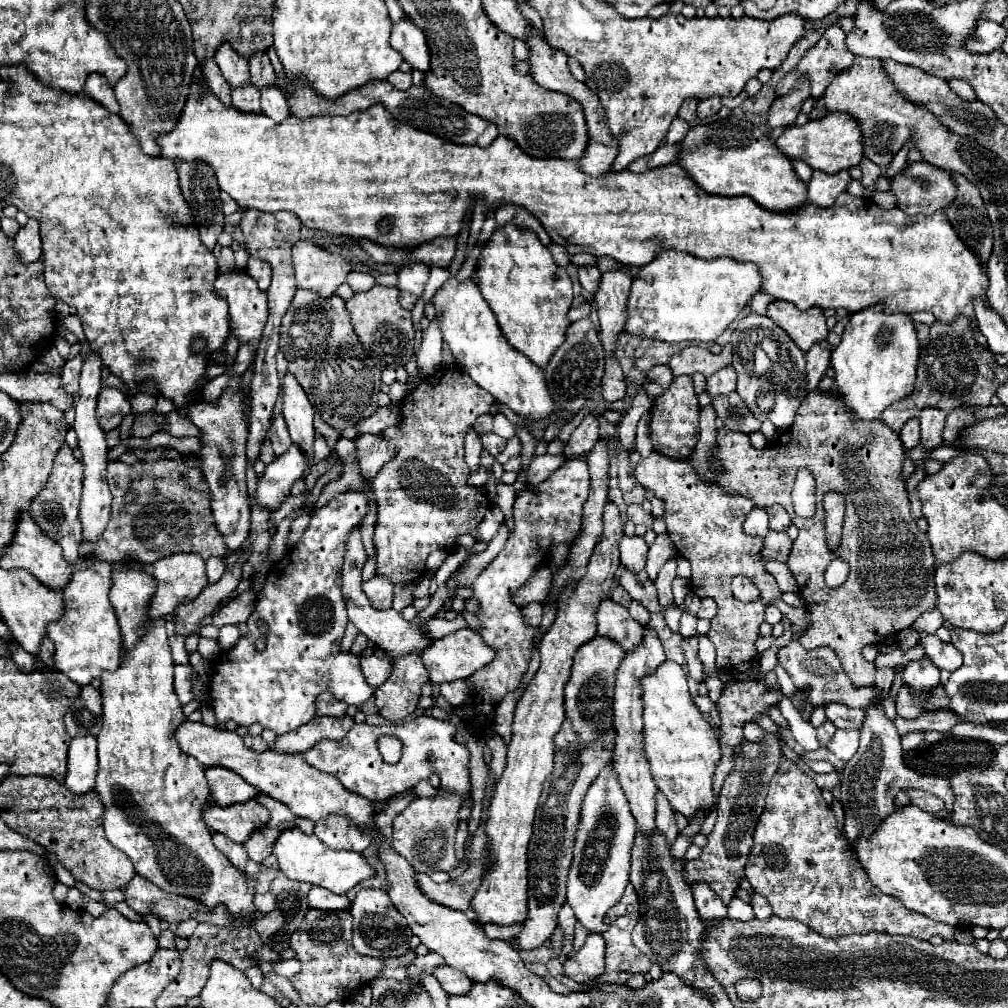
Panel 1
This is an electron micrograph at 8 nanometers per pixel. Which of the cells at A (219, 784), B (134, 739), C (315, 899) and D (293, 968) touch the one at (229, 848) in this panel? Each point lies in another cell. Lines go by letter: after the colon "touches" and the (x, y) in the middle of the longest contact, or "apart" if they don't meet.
A: apart
B: touches (224, 855)
C: apart
D: apart

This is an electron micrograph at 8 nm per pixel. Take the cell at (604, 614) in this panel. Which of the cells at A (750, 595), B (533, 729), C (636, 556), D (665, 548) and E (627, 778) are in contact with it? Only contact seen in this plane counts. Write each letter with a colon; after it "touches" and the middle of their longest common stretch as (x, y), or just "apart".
A: apart
B: touches (595, 614)
C: apart
D: apart
E: touches (640, 643)

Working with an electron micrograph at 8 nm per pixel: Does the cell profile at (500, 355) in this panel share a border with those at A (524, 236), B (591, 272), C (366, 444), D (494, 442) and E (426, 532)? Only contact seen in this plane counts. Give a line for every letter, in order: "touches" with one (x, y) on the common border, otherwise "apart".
A: touches (503, 334)
B: apart
C: apart
D: apart
E: touches (475, 382)

